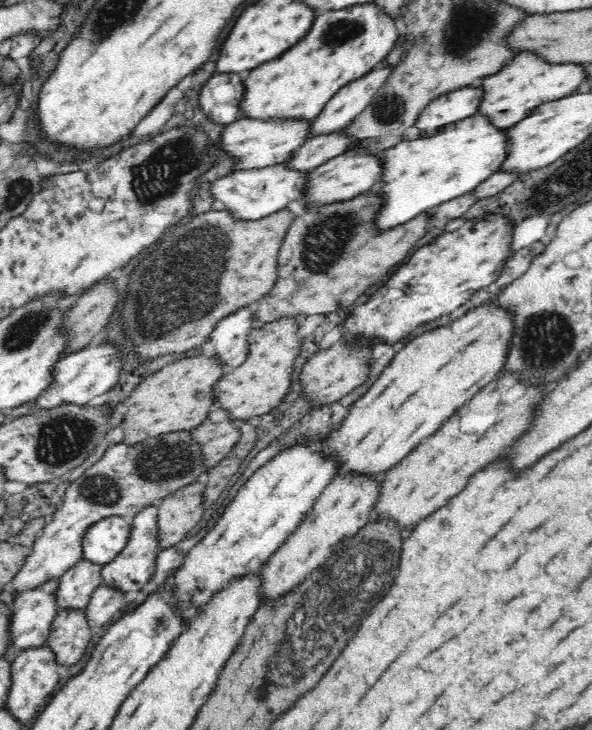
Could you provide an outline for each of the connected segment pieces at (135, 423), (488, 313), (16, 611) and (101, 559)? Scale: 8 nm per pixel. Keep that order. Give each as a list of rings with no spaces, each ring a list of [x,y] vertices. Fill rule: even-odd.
[[[181,357],[147,376],[120,402],[126,411],[118,425],[122,439],[118,443],[132,445],[157,439],[170,433],[194,430],[214,408],[213,386],[225,374],[216,357]]]
[[[497,297],[480,300],[456,320],[410,337],[364,396],[354,402],[349,415],[329,432],[325,446],[339,456],[340,469],[344,472],[357,472],[358,475],[384,475],[408,456],[422,440],[434,434],[442,422],[448,420],[504,370],[515,331],[514,317],[513,312],[497,304]]]
[[[54,579],[41,587],[20,593],[15,597],[8,629],[9,648],[2,654],[2,659],[12,662],[14,658],[18,657],[18,654],[46,645],[46,636],[50,632],[51,623],[60,612],[54,601],[54,592],[56,592],[58,582],[59,579]]]
[[[120,516],[102,518],[86,529],[82,536],[81,560],[105,565],[127,546],[130,520]]]

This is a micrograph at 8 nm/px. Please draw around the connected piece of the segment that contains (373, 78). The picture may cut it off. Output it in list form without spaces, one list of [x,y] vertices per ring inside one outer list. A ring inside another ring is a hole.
[[[375,67],[360,80],[342,87],[322,108],[322,112],[308,121],[307,139],[328,136],[348,126],[370,104],[378,88],[387,81],[393,68]]]

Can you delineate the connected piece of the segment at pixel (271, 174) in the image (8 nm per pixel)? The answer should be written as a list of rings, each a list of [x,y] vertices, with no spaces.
[[[286,165],[234,171],[224,178],[214,180],[209,186],[210,197],[222,204],[224,211],[228,211],[236,220],[258,220],[274,214],[286,207],[288,202],[300,198],[300,190],[306,182],[306,173],[290,171]]]

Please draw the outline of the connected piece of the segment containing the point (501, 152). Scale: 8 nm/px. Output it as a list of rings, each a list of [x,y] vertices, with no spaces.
[[[472,115],[464,120],[447,124],[439,134],[422,137],[417,140],[403,140],[391,148],[379,152],[382,174],[375,188],[374,195],[380,197],[380,208],[374,214],[376,233],[386,232],[400,226],[417,216],[432,213],[437,206],[458,196],[470,193],[486,178],[498,171],[502,160],[506,158],[507,137],[504,130],[498,130],[488,121],[488,117]]]

